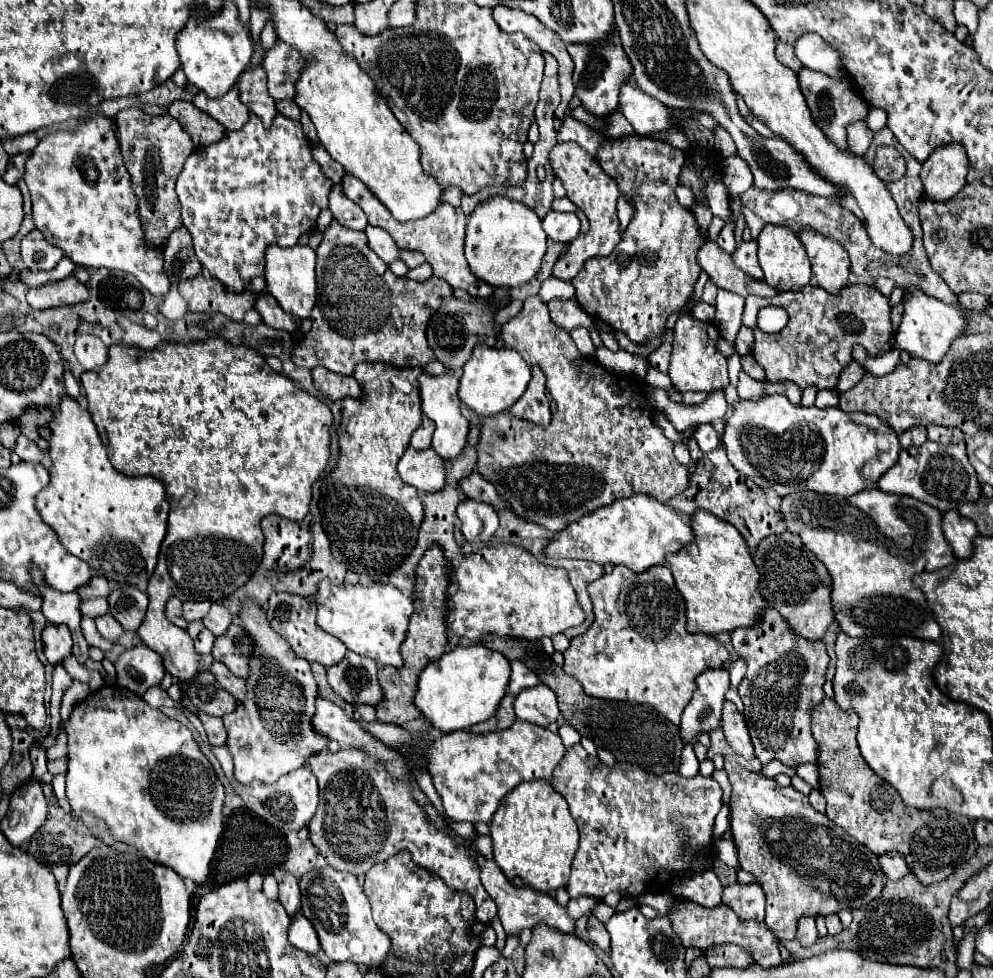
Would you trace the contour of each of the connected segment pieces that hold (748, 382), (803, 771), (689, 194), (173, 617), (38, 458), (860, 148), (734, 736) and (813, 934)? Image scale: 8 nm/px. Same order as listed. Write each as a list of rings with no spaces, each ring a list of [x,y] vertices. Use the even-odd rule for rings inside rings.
[[[745,372],[739,374],[739,382],[737,382],[737,394],[741,400],[749,400],[749,398],[761,398],[761,386],[763,382],[753,382],[753,378],[745,376]]]
[[[815,764],[797,766],[797,776],[801,776],[807,784],[811,784],[811,788],[819,788],[819,772]]]
[[[679,184],[679,186],[677,186],[677,198],[679,198],[681,206],[685,206],[685,208],[691,208],[691,206],[695,204],[695,194],[693,194],[693,190],[691,190],[689,186],[685,186],[685,184]]]
[[[171,598],[171,600],[167,602],[167,618],[169,618],[175,626],[187,630],[187,620],[183,618],[183,606],[181,606],[181,600],[179,600],[179,598]]]
[[[23,434],[17,436],[17,444],[15,444],[13,452],[15,452],[21,460],[25,460],[25,462],[43,462],[43,458],[45,458],[45,452],[41,452],[41,450],[37,448],[37,444],[35,444],[33,440],[25,438]]]
[[[865,122],[849,124],[849,152],[855,156],[863,156],[873,140],[873,130]]]
[[[725,700],[723,702],[723,716],[721,716],[721,728],[723,728],[723,734],[729,742],[729,746],[741,754],[743,758],[751,760],[755,758],[753,756],[753,746],[751,746],[751,738],[749,738],[749,732],[747,732],[747,724],[745,724],[745,718],[743,714],[739,714],[735,710],[735,704]]]
[[[801,918],[797,922],[797,940],[801,942],[801,946],[811,946],[817,940],[817,928],[815,928],[815,920],[813,918]]]

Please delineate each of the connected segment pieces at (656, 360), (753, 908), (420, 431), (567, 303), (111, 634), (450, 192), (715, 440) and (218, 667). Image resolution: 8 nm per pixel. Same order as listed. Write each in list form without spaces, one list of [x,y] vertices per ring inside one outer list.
[[[671,332],[665,336],[665,340],[663,340],[663,344],[653,352],[653,354],[649,354],[649,364],[651,366],[655,366],[659,372],[663,372],[663,374],[667,374],[667,368],[669,368],[669,350],[671,350],[671,346],[669,346],[669,342],[671,342]]]
[[[733,884],[723,890],[727,904],[739,918],[765,918],[765,894],[757,884]]]
[[[423,416],[423,422],[421,422],[421,426],[413,432],[409,444],[411,444],[415,450],[425,450],[425,448],[431,446],[431,436],[433,436],[433,422],[429,422],[429,420]]]
[[[555,298],[555,300],[549,300],[549,312],[551,312],[551,320],[565,328],[567,332],[571,332],[573,328],[577,326],[593,326],[593,318],[577,304],[577,300],[561,300],[561,298]]]
[[[105,614],[105,616],[95,618],[95,624],[97,624],[97,630],[101,632],[103,638],[107,638],[113,644],[117,644],[117,640],[123,634],[123,630],[121,630],[121,626],[117,626],[117,620],[111,614]]]
[[[457,186],[453,188],[447,188],[443,194],[441,194],[441,202],[447,202],[451,206],[459,206],[461,204],[461,190],[457,190]]]
[[[703,424],[697,426],[695,440],[697,440],[699,448],[703,450],[703,454],[707,454],[707,452],[711,452],[711,450],[715,450],[719,446],[719,436],[711,426],[705,426],[705,428],[703,428]]]
[[[215,660],[215,662],[211,664],[209,672],[215,676],[215,680],[219,682],[219,686],[221,686],[223,690],[227,690],[229,694],[233,694],[237,700],[239,700],[239,698],[245,698],[245,680],[233,676],[233,674],[225,668],[225,664],[221,664],[221,662]]]

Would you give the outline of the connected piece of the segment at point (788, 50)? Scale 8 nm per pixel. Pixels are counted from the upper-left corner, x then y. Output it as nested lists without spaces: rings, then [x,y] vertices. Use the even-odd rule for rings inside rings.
[[[777,42],[777,50],[775,50],[775,56],[777,56],[777,60],[779,60],[783,66],[791,68],[793,72],[799,72],[799,70],[803,68],[803,64],[799,62],[799,58],[797,58],[797,56],[795,56],[795,52],[793,52],[793,46],[789,46],[789,44]]]

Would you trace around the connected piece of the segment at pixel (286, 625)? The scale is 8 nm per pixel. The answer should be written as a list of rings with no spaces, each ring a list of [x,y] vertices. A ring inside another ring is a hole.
[[[273,594],[273,598],[269,598],[267,616],[269,616],[271,628],[293,646],[295,654],[299,654],[301,658],[305,658],[309,662],[333,666],[333,664],[341,662],[347,648],[343,642],[337,642],[337,638],[333,638],[331,634],[325,634],[325,630],[321,630],[317,626],[315,614],[317,614],[317,604],[311,598],[301,598],[295,594]]]

